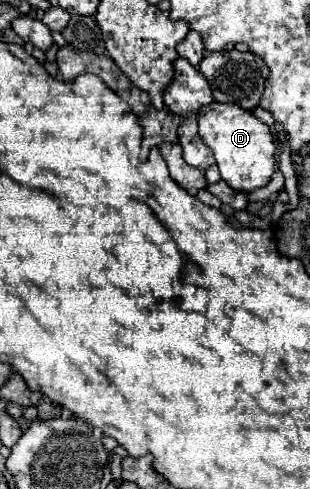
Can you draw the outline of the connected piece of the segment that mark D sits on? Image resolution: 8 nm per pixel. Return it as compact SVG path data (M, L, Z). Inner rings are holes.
M216 101L204 105L198 111L198 123L202 141L214 151L220 175L232 189L250 193L264 187L270 181L276 169L276 159L274 159L276 147L268 125L264 125L260 119L256 119L250 111L242 109L240 105L226 105Z

